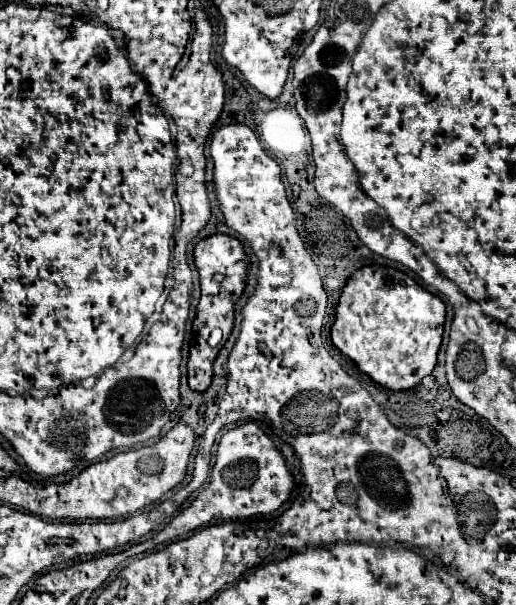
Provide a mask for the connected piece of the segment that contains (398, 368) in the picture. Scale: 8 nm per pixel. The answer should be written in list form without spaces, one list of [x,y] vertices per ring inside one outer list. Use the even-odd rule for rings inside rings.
[[[372,264],[356,270],[342,288],[340,302],[336,308],[336,320],[330,328],[330,334],[334,346],[350,360],[354,360],[356,366],[374,382],[390,390],[408,390],[414,388],[424,376],[428,376],[436,366],[436,356],[444,332],[444,316],[444,302],[438,296],[430,294],[426,288],[418,286],[408,274],[394,268],[388,270],[384,266]],[[386,276],[394,276],[394,286],[384,284]]]

